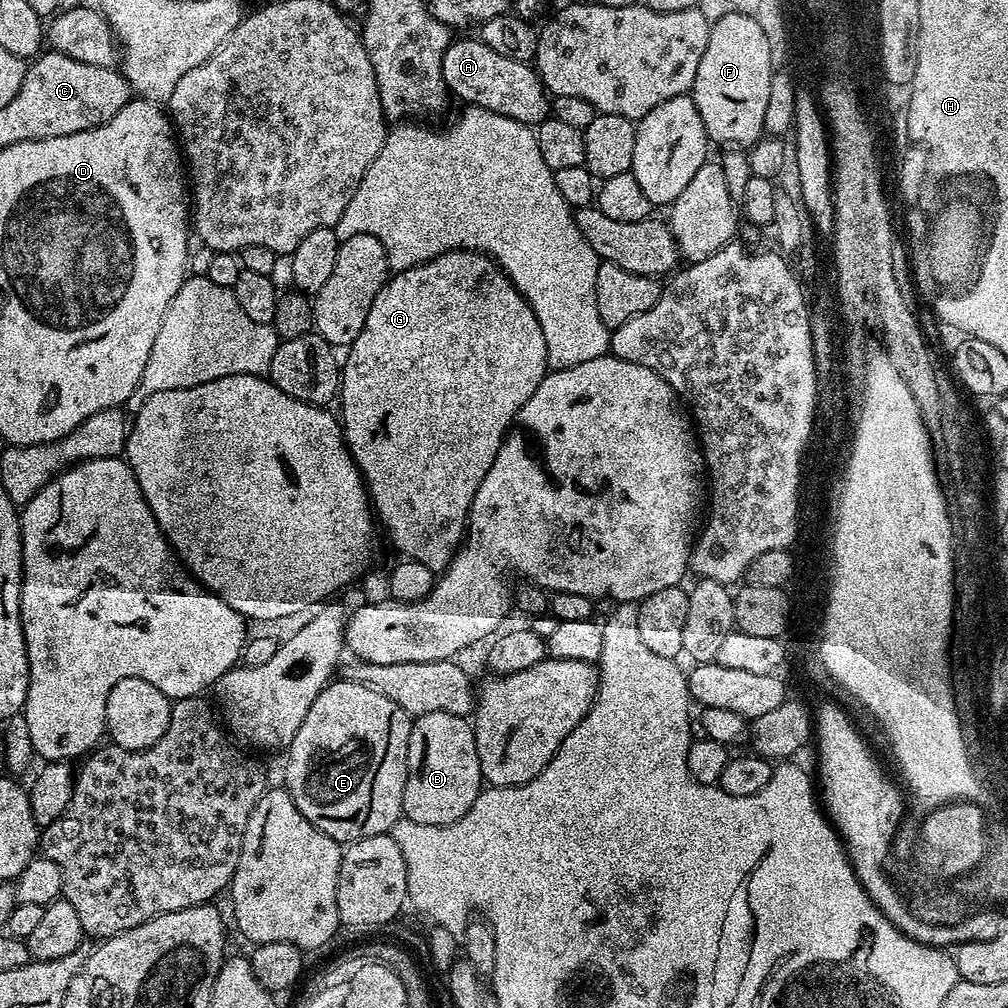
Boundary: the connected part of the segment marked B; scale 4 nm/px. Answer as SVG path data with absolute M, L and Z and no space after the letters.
M422 714L412 722L403 815L426 826L453 824L480 799L482 777L472 724L454 714Z

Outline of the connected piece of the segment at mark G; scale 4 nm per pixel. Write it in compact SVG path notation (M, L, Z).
M453 250L435 256L425 264L395 273L388 279L382 290L378 290L378 298L374 298L374 303L370 305L370 314L366 314L366 326L362 326L362 334L358 334L358 338L354 338L354 342L348 345L346 355L348 357L343 357L340 374L338 416L342 421L344 442L364 478L375 519L379 527L381 524L388 531L388 540L401 552L401 557L423 560L426 566L443 570L455 556L458 543L466 535L468 511L472 508L474 494L478 494L478 486L482 486L486 470L494 466L494 458L504 437L508 435L518 410L522 410L522 406L530 402L530 394L538 390L538 382L542 382L542 378L550 371L542 326L538 326L538 318L524 295L508 281L508 275L496 265L492 257L471 250Z

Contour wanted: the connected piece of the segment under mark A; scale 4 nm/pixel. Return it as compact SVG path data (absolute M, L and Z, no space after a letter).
M479 38L453 39L446 54L442 54L442 78L449 93L455 99L457 96L458 99L465 100L465 105L485 108L529 126L539 126L543 120L549 119L550 93L541 82L535 67L531 63L514 62L514 58L497 54Z

